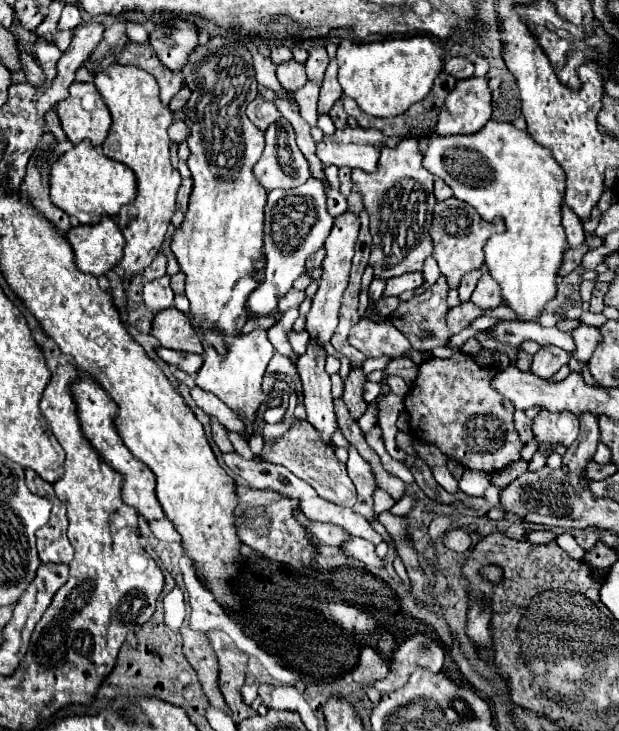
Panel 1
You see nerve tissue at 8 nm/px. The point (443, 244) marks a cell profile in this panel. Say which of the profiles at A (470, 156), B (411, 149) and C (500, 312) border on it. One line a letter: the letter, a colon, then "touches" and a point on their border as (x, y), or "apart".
A: touches (483, 219)
B: touches (430, 229)
C: apart

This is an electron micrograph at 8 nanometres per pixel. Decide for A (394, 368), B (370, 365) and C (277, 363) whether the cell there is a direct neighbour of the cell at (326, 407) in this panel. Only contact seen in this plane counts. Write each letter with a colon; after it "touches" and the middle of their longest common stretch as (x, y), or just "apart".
A: apart
B: apart
C: touches (296, 369)

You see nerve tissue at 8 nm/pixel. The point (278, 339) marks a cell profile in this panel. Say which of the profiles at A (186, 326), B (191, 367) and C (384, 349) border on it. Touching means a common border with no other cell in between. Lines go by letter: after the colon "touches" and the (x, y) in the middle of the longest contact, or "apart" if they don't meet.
A: apart
B: apart
C: apart

